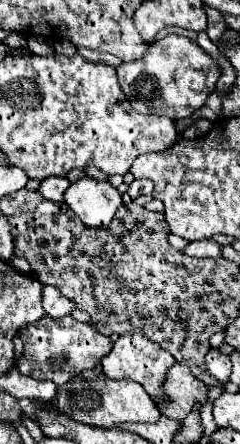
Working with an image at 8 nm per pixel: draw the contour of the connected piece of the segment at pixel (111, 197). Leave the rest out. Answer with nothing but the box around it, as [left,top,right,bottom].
[64,177,122,229]

